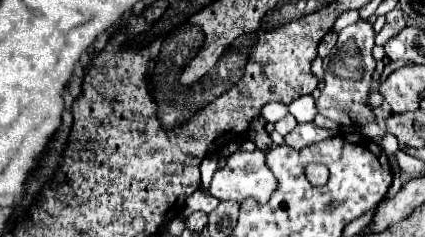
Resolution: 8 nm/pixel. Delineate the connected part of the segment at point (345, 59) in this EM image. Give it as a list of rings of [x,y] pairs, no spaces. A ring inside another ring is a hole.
[[[359,19],[355,25],[339,31],[339,41],[333,49],[333,55],[327,55],[323,61],[325,67],[325,87],[317,99],[317,111],[341,127],[361,127],[367,123],[377,123],[373,109],[369,107],[369,87],[373,81],[373,71],[377,61],[373,59],[371,49],[375,47],[373,25]]]

